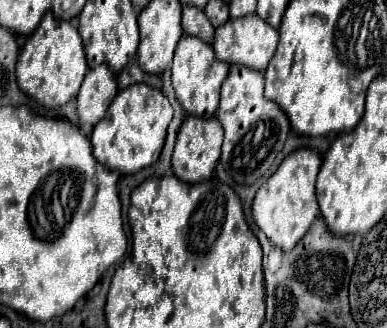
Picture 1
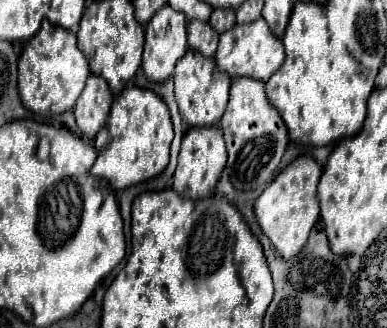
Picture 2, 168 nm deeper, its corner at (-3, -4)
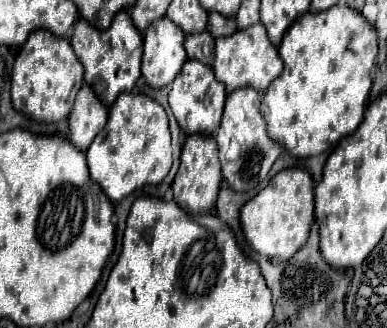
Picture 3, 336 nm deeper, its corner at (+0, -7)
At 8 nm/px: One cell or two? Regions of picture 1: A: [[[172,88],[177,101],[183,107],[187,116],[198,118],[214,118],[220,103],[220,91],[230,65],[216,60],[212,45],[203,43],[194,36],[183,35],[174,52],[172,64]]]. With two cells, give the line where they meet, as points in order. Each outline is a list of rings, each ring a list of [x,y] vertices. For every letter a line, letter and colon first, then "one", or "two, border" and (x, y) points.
A: one

